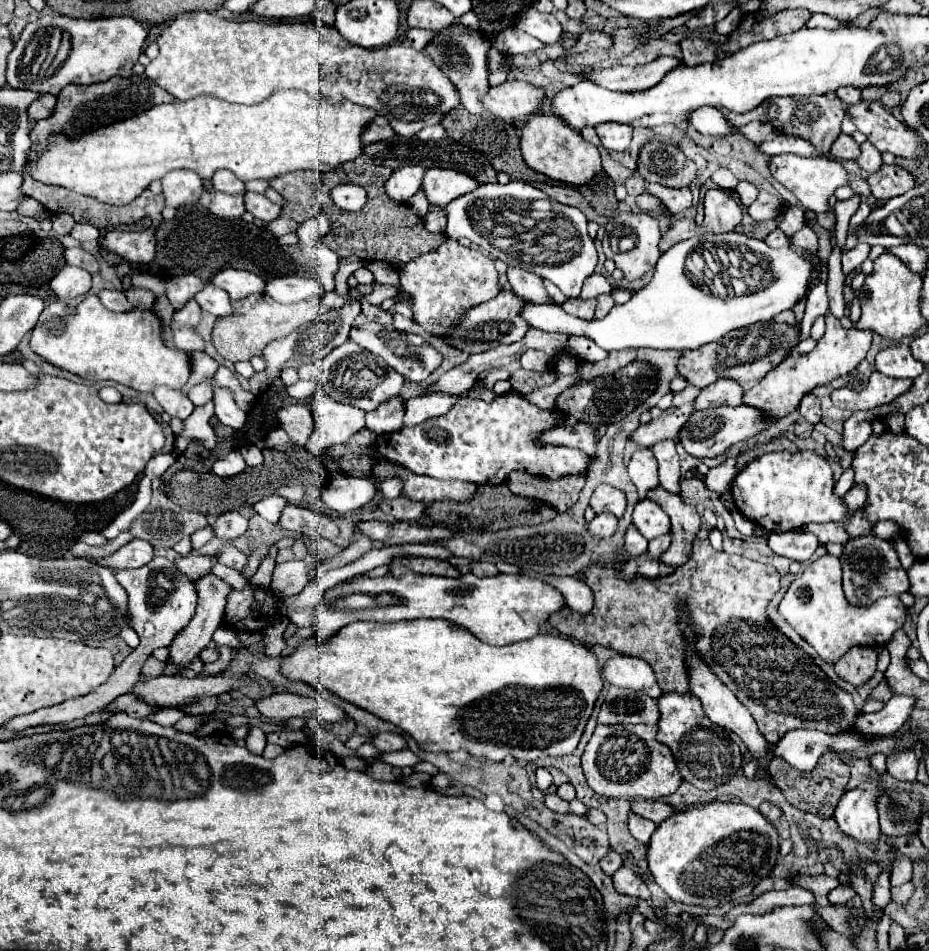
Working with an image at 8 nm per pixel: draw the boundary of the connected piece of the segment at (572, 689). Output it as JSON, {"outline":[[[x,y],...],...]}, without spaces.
{"outline":[[[443,619],[351,623],[343,627],[339,635],[331,637],[329,643],[315,639],[301,641],[301,645],[281,661],[281,671],[289,679],[307,681],[317,689],[329,689],[341,699],[391,721],[415,737],[425,751],[451,753],[467,749],[473,757],[491,761],[503,761],[507,755],[535,761],[543,755],[563,757],[573,753],[603,689],[597,657],[585,645],[559,635],[539,633],[521,643],[495,647],[483,643],[461,625]]]}

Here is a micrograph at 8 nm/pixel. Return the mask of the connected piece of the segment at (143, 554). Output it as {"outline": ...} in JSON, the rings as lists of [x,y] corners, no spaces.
{"outline":[[[133,539],[127,547],[117,551],[117,559],[121,561],[123,569],[139,569],[153,559],[153,545],[143,539]]]}

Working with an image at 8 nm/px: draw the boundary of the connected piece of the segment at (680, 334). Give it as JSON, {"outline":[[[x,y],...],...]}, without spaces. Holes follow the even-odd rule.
{"outline":[[[725,233],[725,235],[701,235],[673,245],[661,255],[655,267],[651,283],[635,291],[631,299],[623,305],[615,305],[599,321],[583,321],[579,317],[567,315],[561,305],[535,305],[525,303],[519,315],[527,321],[529,327],[547,331],[547,333],[565,333],[565,335],[587,335],[605,351],[623,351],[623,349],[699,349],[711,341],[719,341],[733,329],[753,325],[757,321],[771,321],[777,313],[791,309],[809,289],[811,269],[819,263],[813,255],[807,259],[799,257],[789,247],[771,249],[763,241],[747,237],[743,233]],[[713,243],[727,243],[727,271],[723,265],[723,251],[717,251]],[[697,253],[703,257],[703,267],[697,269],[695,285],[687,277],[687,261]],[[733,277],[751,277],[751,293],[733,295],[731,279]],[[711,289],[727,289],[725,295],[713,295]]]}

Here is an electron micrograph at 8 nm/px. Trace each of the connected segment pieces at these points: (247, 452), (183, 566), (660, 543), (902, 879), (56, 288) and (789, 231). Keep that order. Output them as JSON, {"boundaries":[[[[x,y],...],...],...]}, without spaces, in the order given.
{"boundaries":[[[[257,445],[245,447],[241,453],[243,453],[243,457],[245,457],[245,461],[247,461],[249,467],[255,467],[255,465],[259,465],[263,461],[263,453],[261,453],[261,449]]],[[[181,555],[173,561],[177,565],[177,569],[181,573],[185,573],[191,581],[197,581],[199,577],[207,575],[213,567],[213,561],[209,557],[203,557],[203,555]]],[[[671,533],[661,535],[661,537],[657,537],[657,539],[651,539],[651,541],[649,541],[649,555],[657,559],[669,545],[671,545]]],[[[897,855],[891,871],[891,887],[899,887],[913,877],[913,861],[907,855]]],[[[65,265],[53,279],[51,289],[59,299],[75,299],[91,289],[91,275],[75,265]]],[[[787,205],[777,219],[777,225],[791,239],[799,229],[803,229],[803,211],[799,207]]]]}

